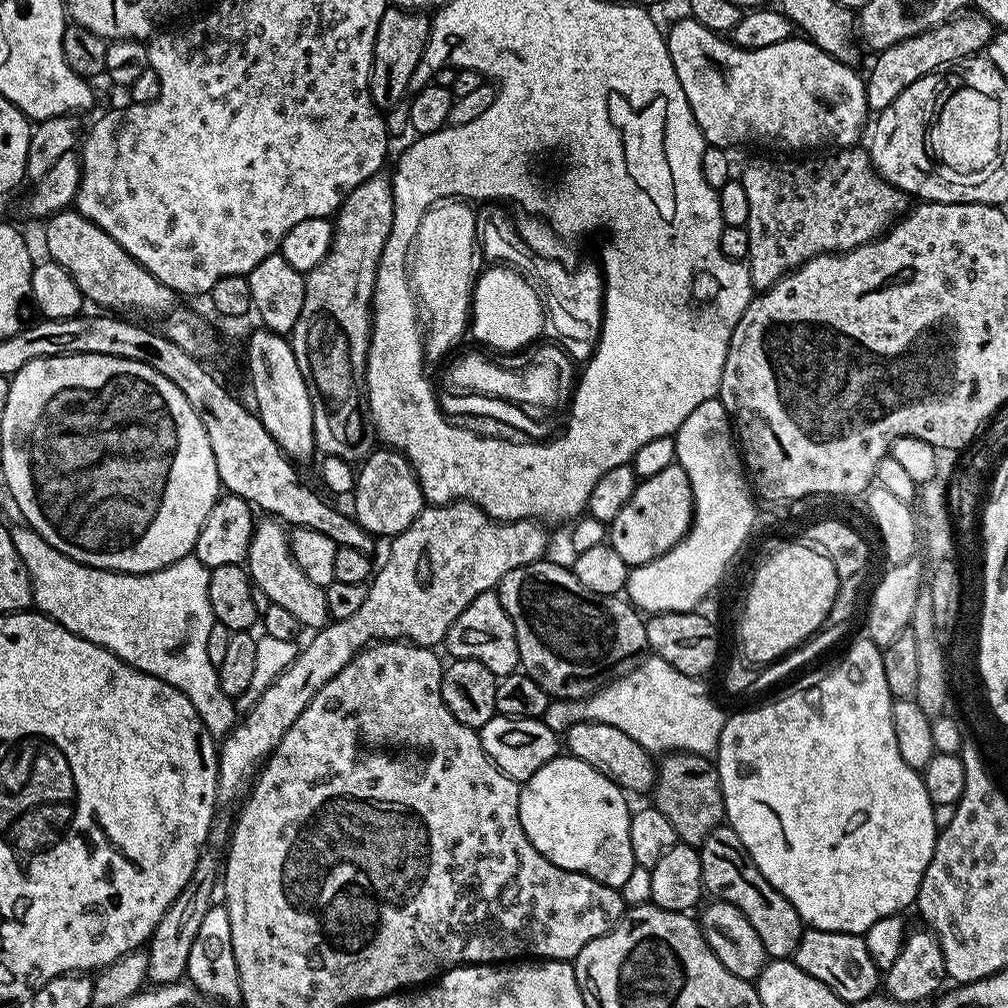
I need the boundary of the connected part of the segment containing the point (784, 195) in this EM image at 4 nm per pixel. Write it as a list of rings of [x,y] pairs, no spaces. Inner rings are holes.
[[[853,146],[829,152],[832,152],[829,156],[800,160],[797,164],[771,164],[768,160],[756,160],[745,166],[742,183],[746,198],[750,198],[750,218],[746,225],[750,234],[750,250],[746,263],[753,289],[771,288],[783,276],[796,271],[815,256],[849,252],[851,248],[879,240],[909,211],[908,195],[877,174],[872,167],[872,157],[863,147]]]

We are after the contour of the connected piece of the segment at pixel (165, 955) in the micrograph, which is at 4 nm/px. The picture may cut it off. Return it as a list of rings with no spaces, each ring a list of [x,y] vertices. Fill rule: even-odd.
[[[211,854],[198,858],[198,866],[194,866],[194,874],[190,874],[190,882],[174,898],[172,905],[162,914],[158,926],[152,932],[152,939],[146,945],[148,954],[148,979],[152,984],[173,984],[184,980],[188,971],[190,946],[194,946],[194,937],[198,935],[198,926],[202,926],[202,918],[206,918],[206,910],[213,907],[212,891],[218,888],[218,860]]]

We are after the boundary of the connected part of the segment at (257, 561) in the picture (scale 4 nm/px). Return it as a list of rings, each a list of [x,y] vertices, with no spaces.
[[[275,518],[261,519],[257,523],[250,542],[246,561],[248,575],[251,576],[253,585],[266,594],[270,604],[283,606],[289,614],[294,614],[294,618],[298,618],[298,622],[305,629],[319,630],[330,620],[326,606],[326,594],[323,588],[310,582],[306,574],[302,574],[298,562],[294,562],[292,557],[288,538],[289,533],[281,521]]]

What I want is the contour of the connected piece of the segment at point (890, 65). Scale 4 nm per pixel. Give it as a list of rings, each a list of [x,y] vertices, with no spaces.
[[[968,10],[949,20],[947,24],[939,24],[928,32],[890,46],[875,57],[876,61],[868,72],[868,81],[863,85],[869,113],[879,114],[886,111],[894,98],[898,98],[898,94],[902,94],[902,90],[906,90],[906,86],[910,86],[918,78],[983,53],[993,35],[994,26],[991,22],[980,12]]]

